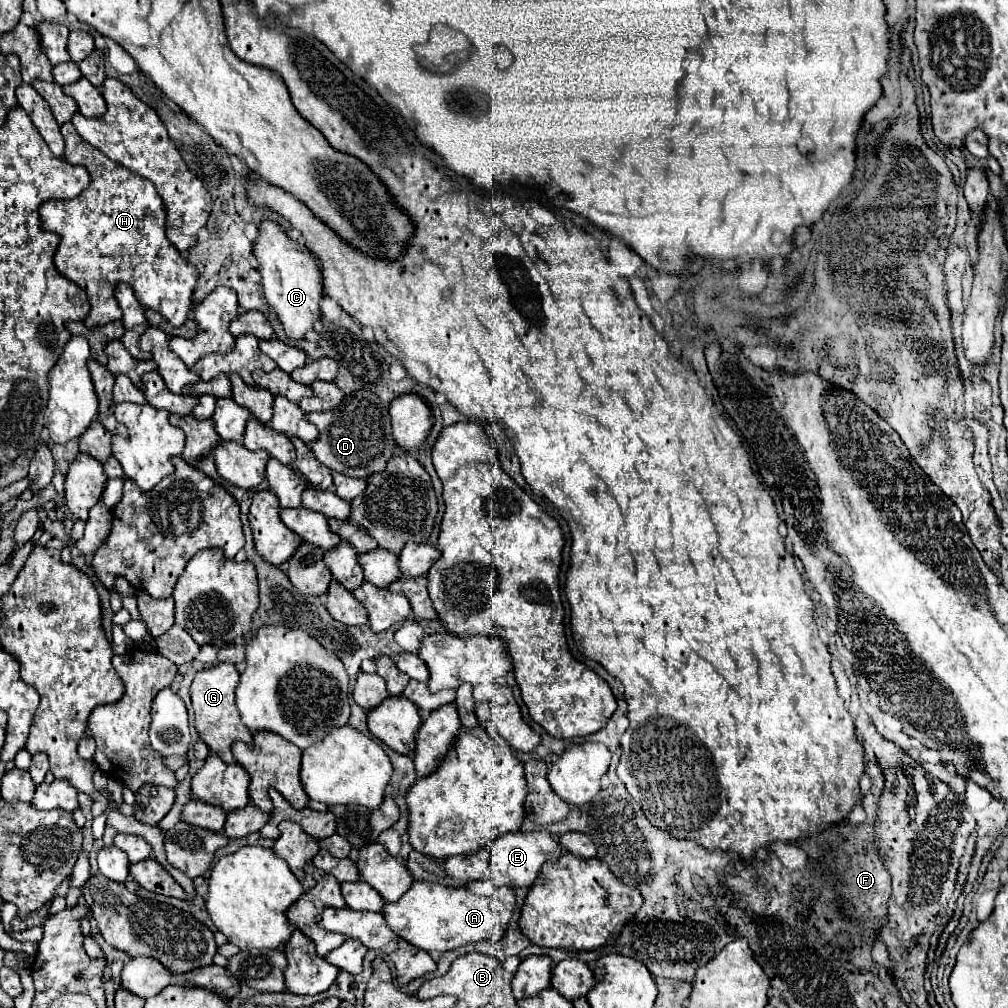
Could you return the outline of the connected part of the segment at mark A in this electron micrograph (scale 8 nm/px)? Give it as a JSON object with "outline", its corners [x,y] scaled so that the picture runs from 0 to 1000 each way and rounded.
{"outline":[[[412,873],[394,895],[382,895],[380,911],[384,919],[394,929],[402,931],[406,937],[420,940],[426,946],[436,946],[461,938],[465,935],[475,933],[495,935],[497,929],[501,927],[509,901],[511,901],[511,885],[505,879],[491,881],[489,889],[475,889],[459,879],[449,881],[432,875]]]}

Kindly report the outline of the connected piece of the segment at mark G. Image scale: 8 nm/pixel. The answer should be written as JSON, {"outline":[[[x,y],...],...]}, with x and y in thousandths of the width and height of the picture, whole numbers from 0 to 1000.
{"outline":[[[215,659],[211,663],[197,665],[191,673],[189,683],[188,683],[191,704],[193,704],[193,722],[195,722],[197,730],[201,732],[201,736],[211,746],[215,746],[225,758],[233,756],[231,746],[229,746],[231,736],[235,736],[235,734],[239,734],[243,738],[251,736],[249,724],[239,716],[237,704],[233,700],[235,677],[237,677],[237,667],[235,667],[233,659]]]}

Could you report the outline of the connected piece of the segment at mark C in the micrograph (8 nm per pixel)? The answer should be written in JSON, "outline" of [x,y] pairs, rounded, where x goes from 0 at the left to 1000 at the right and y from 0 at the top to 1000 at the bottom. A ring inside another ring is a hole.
{"outline":[[[259,218],[255,224],[255,236],[251,240],[251,254],[257,260],[259,284],[265,302],[275,310],[281,327],[289,335],[303,335],[316,317],[316,296],[320,294],[320,276],[314,266],[314,258],[299,240],[285,234],[285,230],[271,218]]]}

